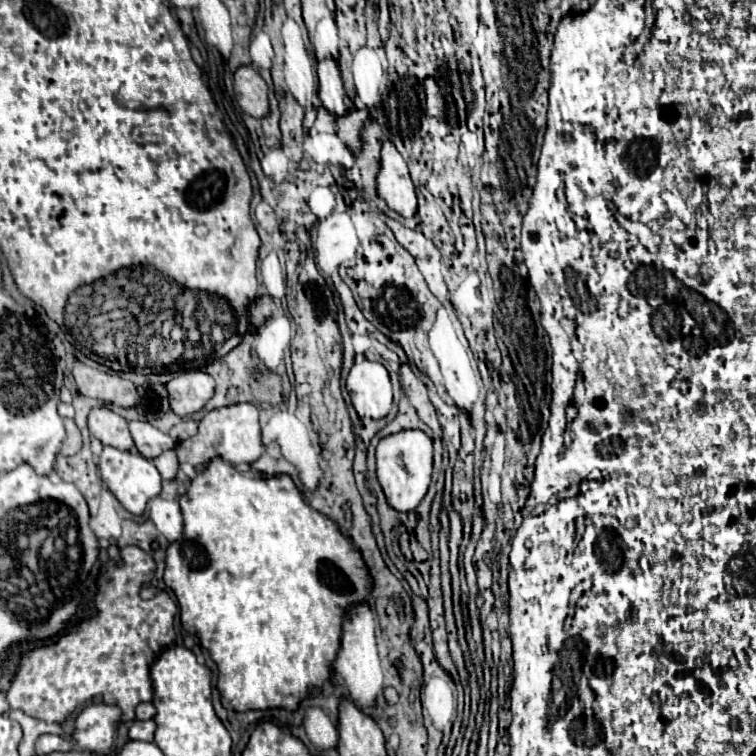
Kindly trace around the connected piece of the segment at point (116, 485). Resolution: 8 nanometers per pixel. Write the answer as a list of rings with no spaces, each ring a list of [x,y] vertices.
[[[103,447],[103,453],[99,455],[99,475],[107,485],[107,489],[117,497],[117,501],[135,517],[143,515],[147,501],[161,493],[161,475],[155,463],[135,451],[119,451],[113,447]]]

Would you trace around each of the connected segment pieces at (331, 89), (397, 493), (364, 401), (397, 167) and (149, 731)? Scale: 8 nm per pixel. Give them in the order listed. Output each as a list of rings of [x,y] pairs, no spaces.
[[[329,57],[329,59],[319,61],[317,75],[319,75],[319,101],[321,101],[321,105],[333,117],[343,117],[347,113],[345,89],[343,89],[341,73],[339,73],[335,59]]]
[[[409,429],[409,431],[401,431],[379,441],[377,477],[385,491],[387,503],[395,511],[413,511],[421,503],[431,483],[431,471],[433,471],[433,443],[423,431]]]
[[[359,355],[349,371],[347,389],[359,417],[383,419],[391,411],[393,393],[389,371],[381,363]]]
[[[385,141],[381,149],[381,171],[377,175],[377,193],[399,215],[413,217],[417,213],[415,185],[409,177],[405,159],[391,141]]]
[[[149,719],[149,721],[133,721],[133,725],[129,729],[129,737],[139,739],[139,741],[153,741],[155,729],[157,729],[157,725],[155,725],[153,719]]]

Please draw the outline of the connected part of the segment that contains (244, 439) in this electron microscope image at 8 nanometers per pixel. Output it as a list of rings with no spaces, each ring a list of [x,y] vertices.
[[[237,403],[237,405],[229,405],[229,407],[209,411],[201,419],[197,435],[181,441],[175,451],[177,451],[177,457],[179,457],[181,463],[189,463],[195,469],[207,467],[213,457],[221,457],[231,465],[239,465],[239,463],[251,465],[263,453],[257,407],[251,405],[251,403]]]

